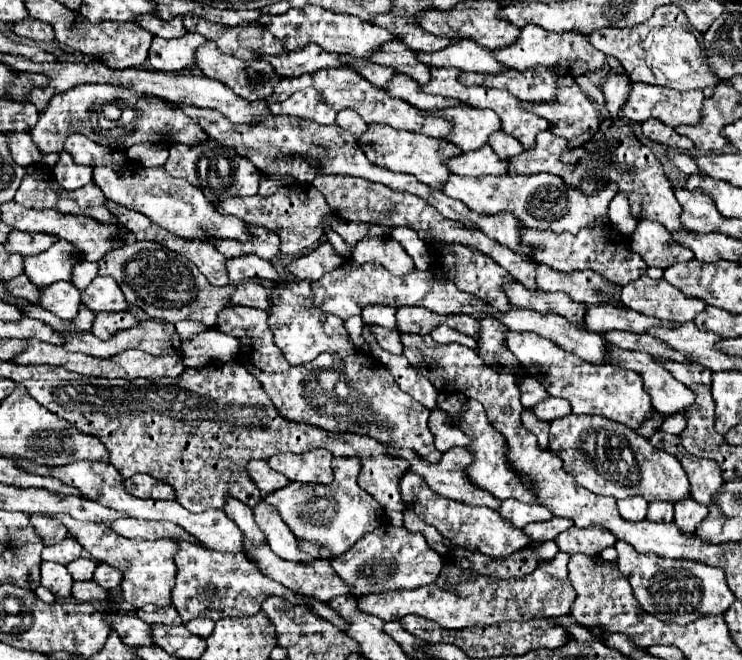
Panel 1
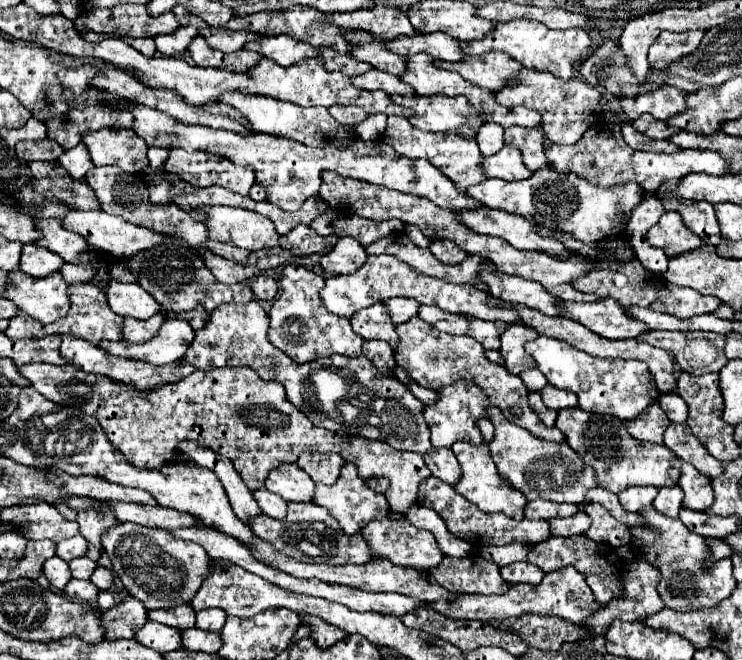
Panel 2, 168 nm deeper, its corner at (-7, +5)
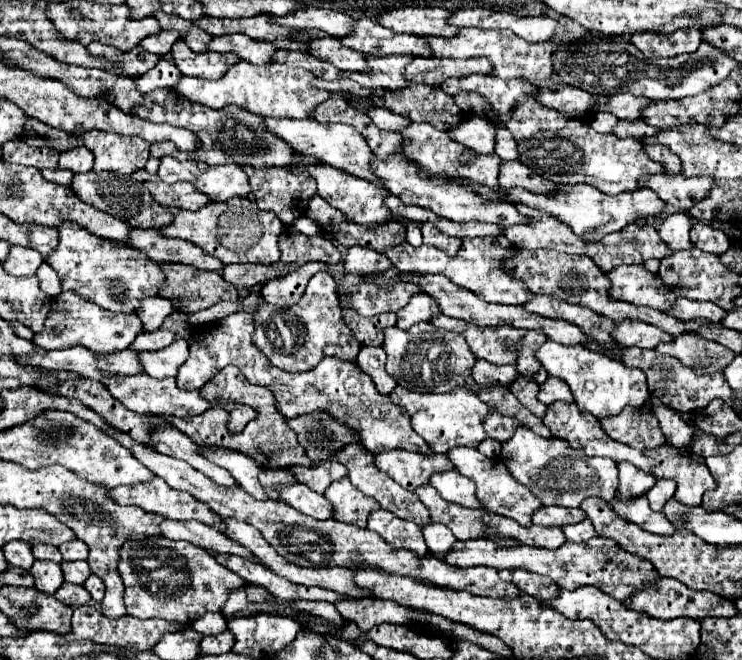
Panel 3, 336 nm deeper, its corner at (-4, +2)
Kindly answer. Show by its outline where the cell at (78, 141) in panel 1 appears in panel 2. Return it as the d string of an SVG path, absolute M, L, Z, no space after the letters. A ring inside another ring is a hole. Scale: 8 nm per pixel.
M102 128L86 132L82 142L88 146L94 166L118 166L124 172L138 174L148 166L148 144L132 128Z

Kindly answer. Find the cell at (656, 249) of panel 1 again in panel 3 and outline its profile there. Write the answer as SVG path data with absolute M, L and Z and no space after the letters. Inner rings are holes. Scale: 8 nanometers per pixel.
M673 213L663 219L659 227L659 237L673 251L691 249L693 243L689 239L689 229L691 229L691 219L685 213Z

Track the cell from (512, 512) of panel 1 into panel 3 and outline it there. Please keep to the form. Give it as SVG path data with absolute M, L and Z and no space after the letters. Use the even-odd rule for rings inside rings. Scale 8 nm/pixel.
M539 507L533 513L533 523L535 525L567 525L567 523L577 523L585 517L581 509L565 509L565 507Z

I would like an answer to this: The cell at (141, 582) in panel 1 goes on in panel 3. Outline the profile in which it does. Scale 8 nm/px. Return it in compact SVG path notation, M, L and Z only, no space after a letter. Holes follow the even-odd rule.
M163 535L127 539L119 549L117 569L125 583L125 607L129 615L137 619L159 617L187 625L205 611L221 611L229 587L245 583L239 575L219 565L205 549L189 541L171 541Z

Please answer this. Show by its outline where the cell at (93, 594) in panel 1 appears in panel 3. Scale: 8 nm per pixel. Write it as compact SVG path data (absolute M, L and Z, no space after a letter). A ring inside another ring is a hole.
M63 583L59 587L59 591L55 593L55 597L69 607L79 607L79 605L91 603L89 591L85 591L83 585L75 585L75 583Z

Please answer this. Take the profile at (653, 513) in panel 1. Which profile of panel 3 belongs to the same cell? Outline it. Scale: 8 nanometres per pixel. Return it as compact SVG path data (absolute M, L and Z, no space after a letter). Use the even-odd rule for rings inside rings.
M657 479L655 487L647 491L647 499L649 499L649 505L653 511L661 511L665 507L665 503L669 499L673 499L675 495L675 483L673 481L665 481L665 479Z

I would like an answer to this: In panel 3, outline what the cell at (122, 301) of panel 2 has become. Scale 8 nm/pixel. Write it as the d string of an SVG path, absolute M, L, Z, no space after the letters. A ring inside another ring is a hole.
M143 297L141 307L135 313L141 319L145 331L157 331L157 327L161 327L163 319L173 313L173 303L169 303L167 299L161 299L161 297Z

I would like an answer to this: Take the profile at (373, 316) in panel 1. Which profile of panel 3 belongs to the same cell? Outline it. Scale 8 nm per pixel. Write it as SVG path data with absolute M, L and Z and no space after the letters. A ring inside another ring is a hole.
M425 293L411 295L407 305L397 311L397 327L407 329L409 325L415 325L419 321L429 321L437 313L441 313L441 309L433 297Z

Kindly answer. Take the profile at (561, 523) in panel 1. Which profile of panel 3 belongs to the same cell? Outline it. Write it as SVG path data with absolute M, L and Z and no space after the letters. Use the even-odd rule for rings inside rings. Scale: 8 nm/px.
M583 519L581 523L575 523L575 525L565 525L561 529L563 529L567 541L585 541L585 539L591 539L597 535L593 525L589 523L589 519Z

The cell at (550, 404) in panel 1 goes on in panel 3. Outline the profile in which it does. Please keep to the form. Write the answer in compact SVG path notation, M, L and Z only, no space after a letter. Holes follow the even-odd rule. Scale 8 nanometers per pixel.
M547 379L541 389L537 399L543 405L551 405L555 401L563 401L563 403L573 403L573 395L569 391L569 387L565 383L561 383L561 379Z

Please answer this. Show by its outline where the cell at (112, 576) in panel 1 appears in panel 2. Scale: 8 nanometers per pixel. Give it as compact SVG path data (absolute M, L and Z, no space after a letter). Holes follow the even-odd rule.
M98 566L90 578L90 582L98 588L98 590L110 590L112 582L114 582L114 572L104 568L104 566Z

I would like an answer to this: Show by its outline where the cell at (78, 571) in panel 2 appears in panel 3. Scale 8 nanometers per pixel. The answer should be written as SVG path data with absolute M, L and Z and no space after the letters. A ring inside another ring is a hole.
M73 561L73 563L61 563L61 569L63 569L63 575L65 575L65 581L67 583L85 583L85 579L91 575L91 569L87 565L87 561Z

